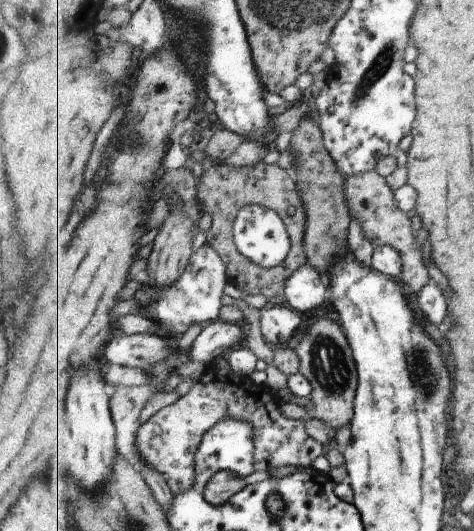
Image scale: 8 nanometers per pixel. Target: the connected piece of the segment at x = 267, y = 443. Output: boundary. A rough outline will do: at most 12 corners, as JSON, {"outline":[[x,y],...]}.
{"outline":[[229,352],[137,431],[175,495],[223,419],[254,427],[254,466],[311,467],[325,452],[281,397]]}

